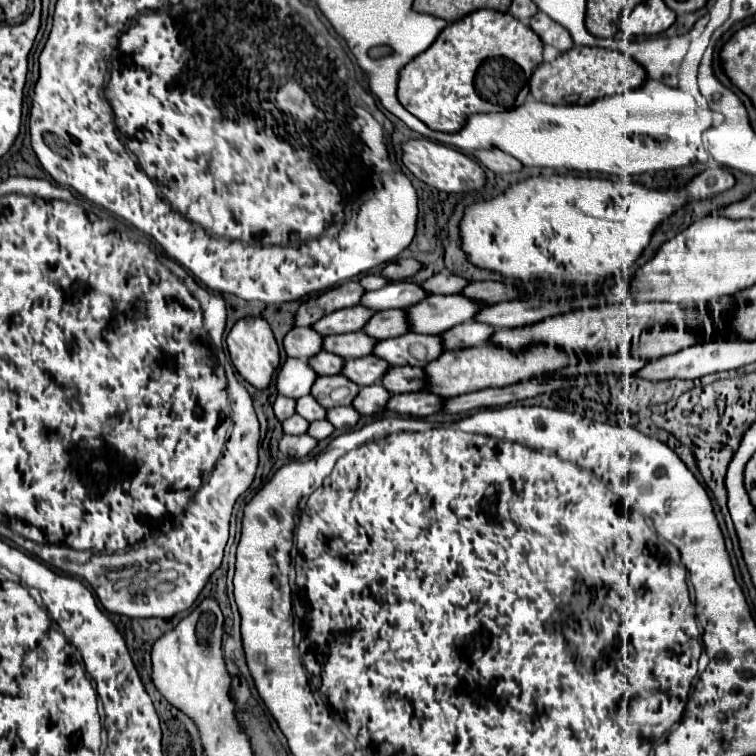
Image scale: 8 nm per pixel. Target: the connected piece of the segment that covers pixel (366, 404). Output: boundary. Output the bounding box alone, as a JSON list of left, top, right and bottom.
[352,384,392,414]

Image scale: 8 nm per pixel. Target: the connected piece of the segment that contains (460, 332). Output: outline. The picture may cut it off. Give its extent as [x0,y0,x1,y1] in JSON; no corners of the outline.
[442,320,494,350]

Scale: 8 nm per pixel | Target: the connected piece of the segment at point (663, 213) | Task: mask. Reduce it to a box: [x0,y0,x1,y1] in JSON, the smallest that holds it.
[460,168,734,284]

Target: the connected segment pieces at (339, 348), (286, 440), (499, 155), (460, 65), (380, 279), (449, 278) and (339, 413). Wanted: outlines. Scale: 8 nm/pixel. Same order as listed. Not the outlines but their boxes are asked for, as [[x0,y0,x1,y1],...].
[[324,330,374,360],[280,434,316,458],[474,148,522,174],[398,10,542,132],[360,274,388,290],[422,272,470,294],[326,406,360,430]]

